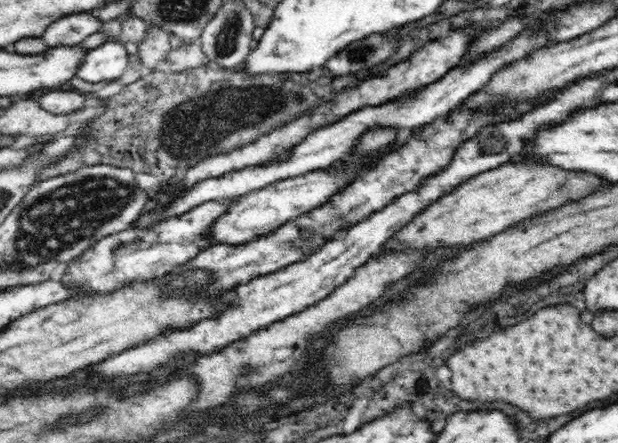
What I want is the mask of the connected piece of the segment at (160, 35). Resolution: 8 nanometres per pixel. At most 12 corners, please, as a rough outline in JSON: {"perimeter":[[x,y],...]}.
{"perimeter":[[149,23],[138,45],[143,66],[154,69],[171,51],[169,32]]}

